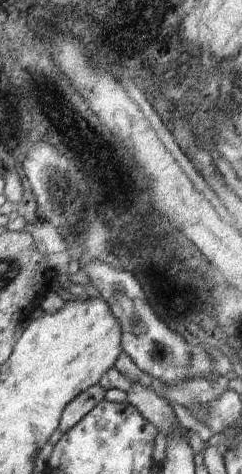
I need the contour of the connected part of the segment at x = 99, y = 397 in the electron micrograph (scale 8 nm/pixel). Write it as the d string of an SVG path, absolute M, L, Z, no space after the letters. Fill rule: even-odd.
M98 384L79 393L79 395L65 407L58 429L65 434L71 427L77 425L95 405L98 405L104 400L105 395L106 391Z

